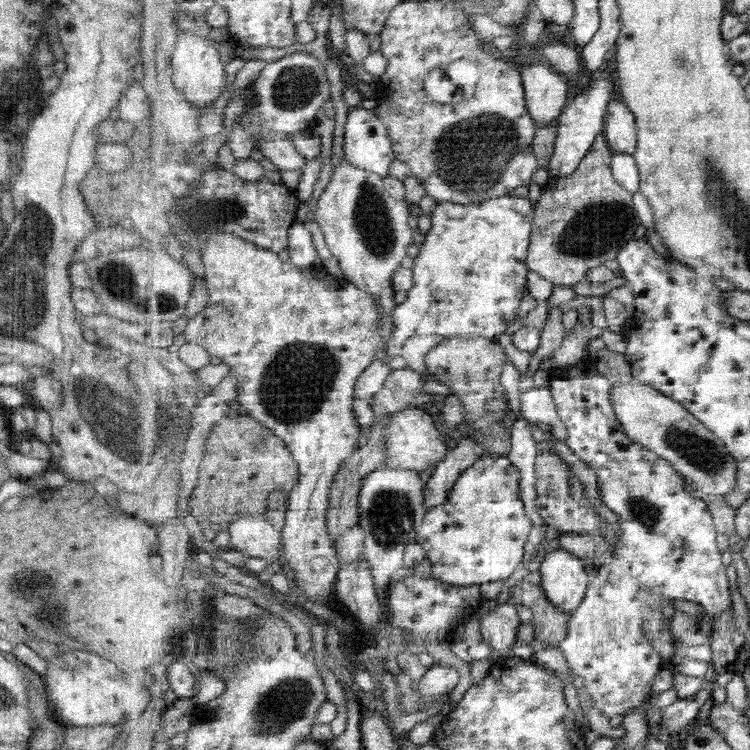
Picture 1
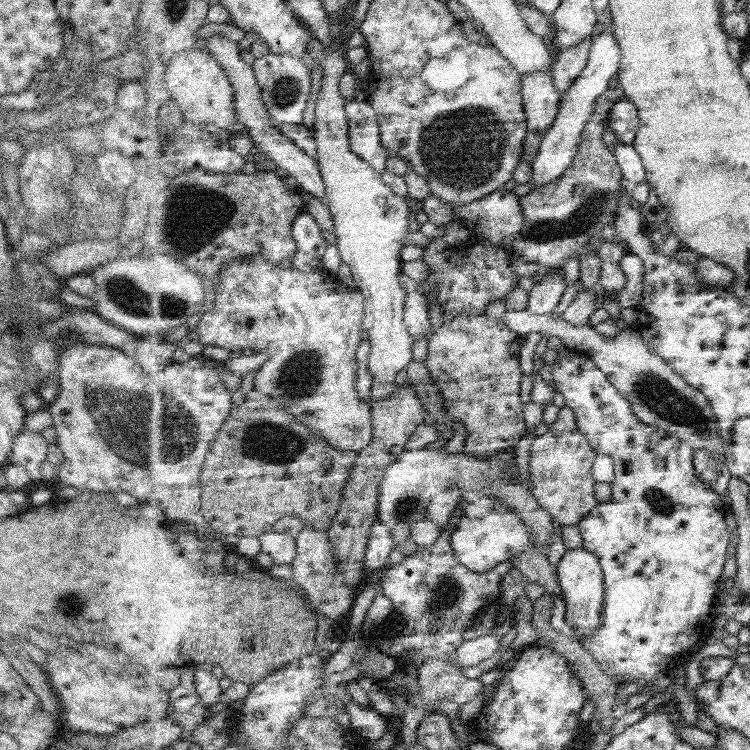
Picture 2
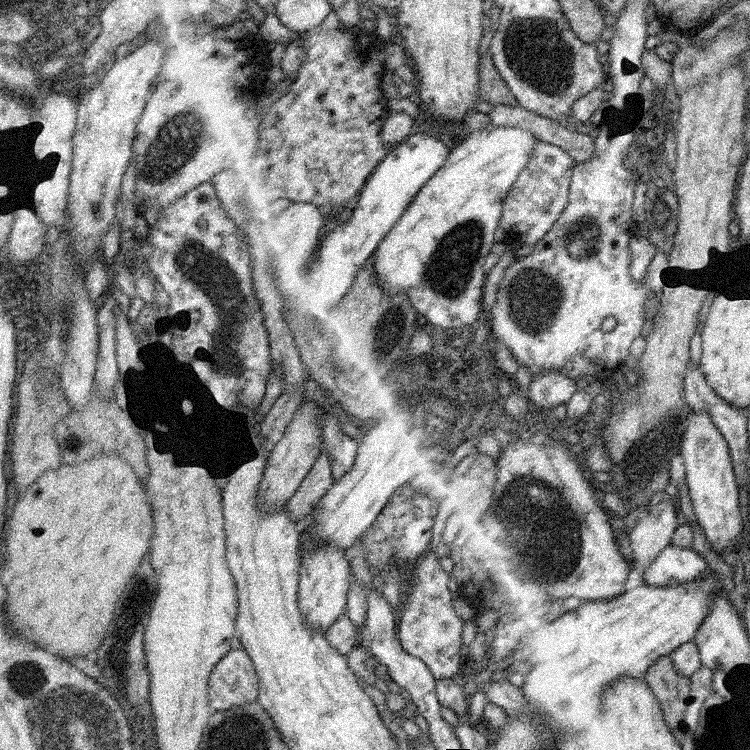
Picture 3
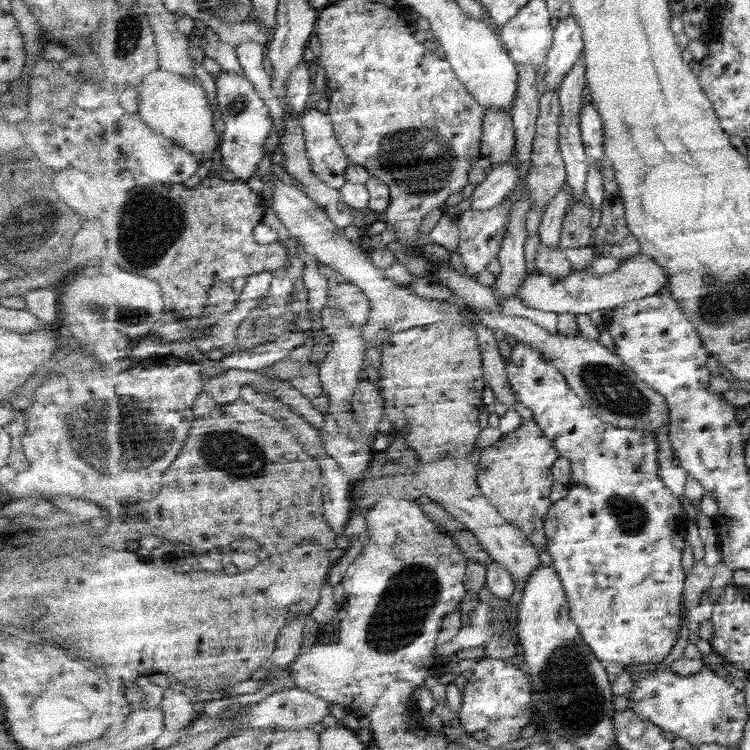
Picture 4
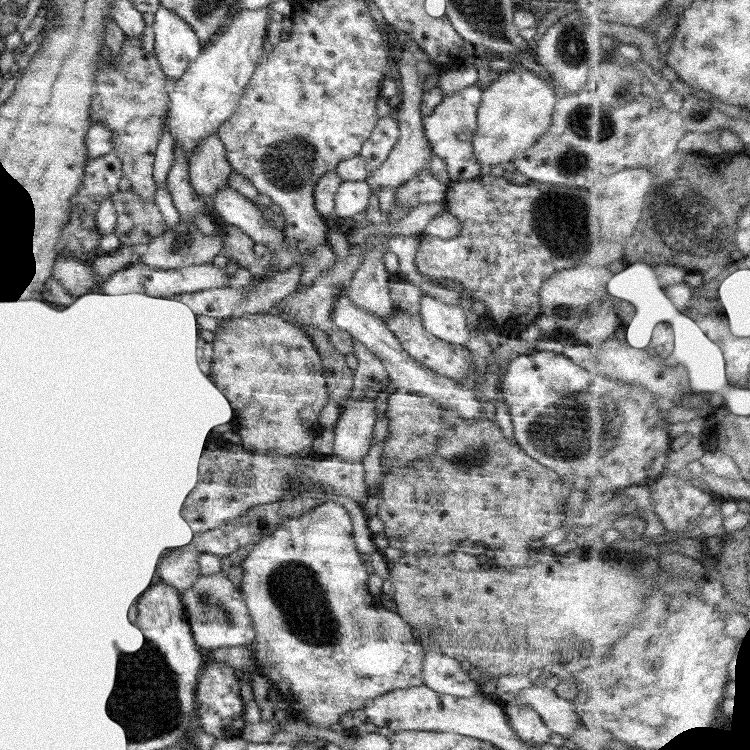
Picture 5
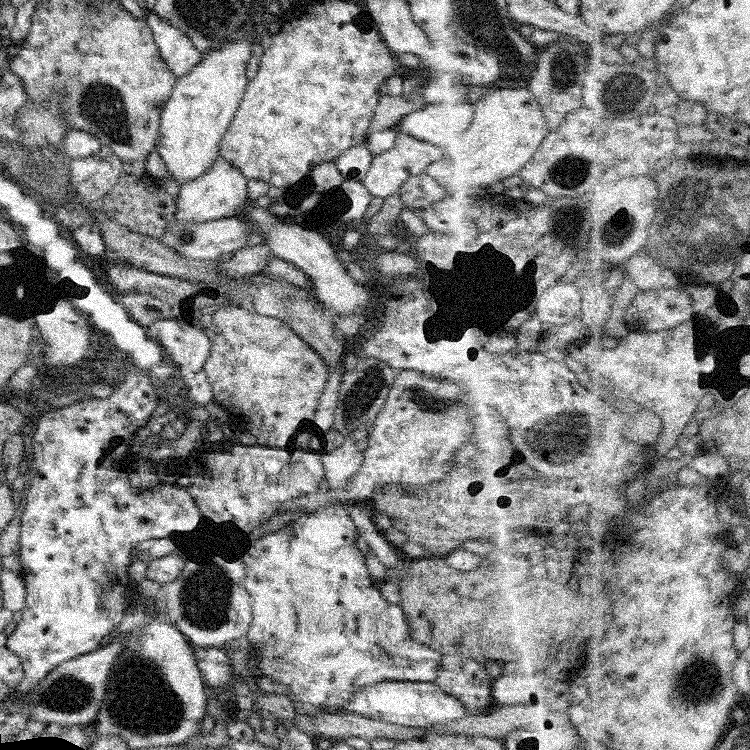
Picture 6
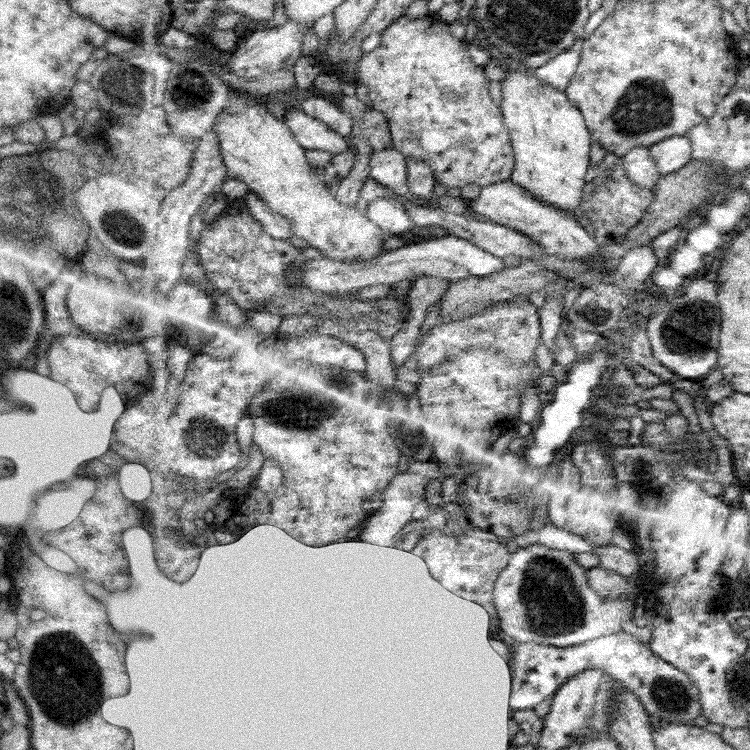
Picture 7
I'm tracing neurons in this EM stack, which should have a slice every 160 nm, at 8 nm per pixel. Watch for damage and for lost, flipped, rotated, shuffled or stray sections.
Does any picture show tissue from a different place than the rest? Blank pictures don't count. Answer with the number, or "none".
3

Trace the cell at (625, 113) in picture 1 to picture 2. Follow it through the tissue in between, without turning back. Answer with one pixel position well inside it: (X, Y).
(624, 118)

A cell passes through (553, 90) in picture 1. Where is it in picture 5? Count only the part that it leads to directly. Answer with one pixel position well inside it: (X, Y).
(206, 169)

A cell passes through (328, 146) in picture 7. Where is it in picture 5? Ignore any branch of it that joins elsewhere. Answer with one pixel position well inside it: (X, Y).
(448, 131)

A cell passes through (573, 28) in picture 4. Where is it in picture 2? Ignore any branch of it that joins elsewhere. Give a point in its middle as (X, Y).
(560, 146)

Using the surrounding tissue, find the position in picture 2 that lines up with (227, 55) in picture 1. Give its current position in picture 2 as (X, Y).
(219, 51)

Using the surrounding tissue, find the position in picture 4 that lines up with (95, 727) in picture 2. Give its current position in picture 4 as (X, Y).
(57, 734)

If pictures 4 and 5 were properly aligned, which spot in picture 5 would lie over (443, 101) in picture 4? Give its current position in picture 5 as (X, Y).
(261, 98)

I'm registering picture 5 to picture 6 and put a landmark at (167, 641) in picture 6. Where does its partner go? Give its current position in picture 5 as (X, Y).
(168, 647)

